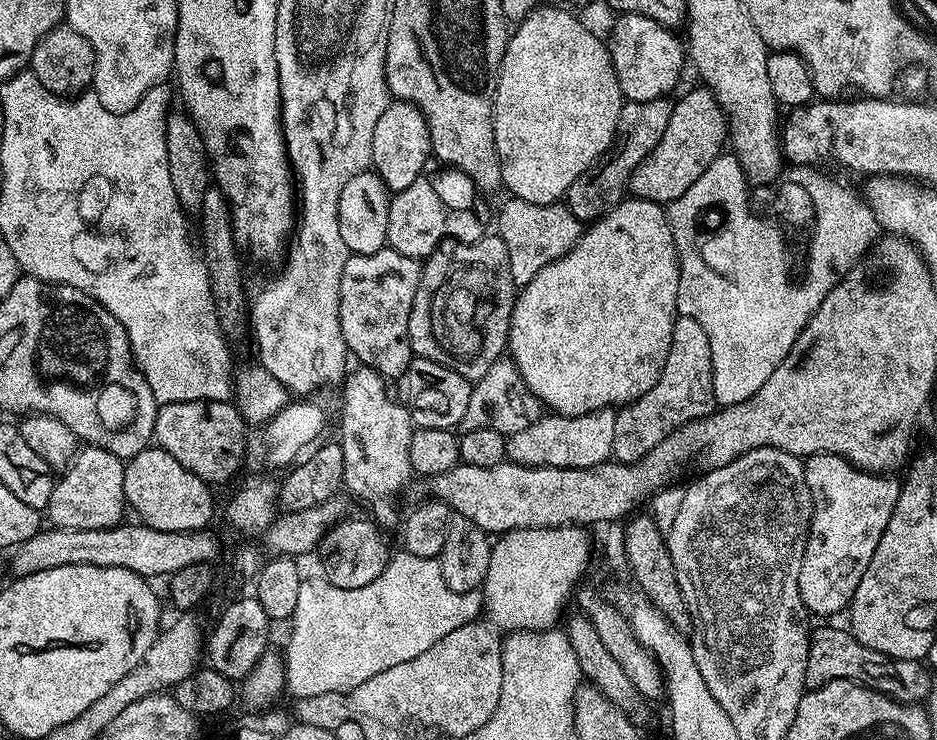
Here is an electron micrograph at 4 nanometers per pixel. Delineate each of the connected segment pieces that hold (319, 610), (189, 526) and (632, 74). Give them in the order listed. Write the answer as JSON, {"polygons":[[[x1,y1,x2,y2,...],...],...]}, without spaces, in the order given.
{"polygons":[[[403,550,391,553,386,570,370,586,358,586,358,590,342,590,342,586,334,586,329,580,317,578,317,580,305,579,298,590,298,606,294,606,294,614,290,621,292,627,292,637,288,640,288,652,284,656,284,674,286,677,286,688,289,693,293,692,293,697,313,696,314,694,330,694,331,692,347,693,348,689,358,686,366,677,373,672,381,672,390,666,398,666,398,662,410,662,410,658,418,658,422,650,430,650,434,642,438,642,446,634,458,630,458,626,466,626,477,619,478,609,482,604,482,596,479,591,475,592,455,592,446,586,442,578,439,559,427,560,418,558,418,554,410,554]],[[149,446,141,450,124,465,124,499,127,507,137,512,139,519,149,524,154,530,170,530,171,532,198,532,209,527,212,520,213,489,198,478,178,458,174,458,165,448]],[[636,12,621,15,612,28,610,51,614,74,625,101,650,102,669,95,668,91,680,80,680,71,686,68,686,48,670,28,662,27]]]}

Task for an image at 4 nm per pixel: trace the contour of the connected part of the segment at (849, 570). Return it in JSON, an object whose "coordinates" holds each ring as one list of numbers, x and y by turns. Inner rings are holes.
{"coordinates":[[817,452,804,460,806,486,812,495,812,521,802,570,798,576,800,597,809,613,832,616,851,605,852,595,870,566,878,538,894,514,901,481,892,474,863,472,841,456]]}

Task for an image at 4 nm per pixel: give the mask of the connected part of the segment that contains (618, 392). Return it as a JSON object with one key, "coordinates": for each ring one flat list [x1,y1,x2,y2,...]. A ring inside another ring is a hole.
{"coordinates":[[625,198,612,207,599,220,593,220,580,233,580,240,562,258,542,266,530,283,519,289,516,302,512,306,512,316,508,319,507,355,518,366,526,386,538,397,545,409,557,416,581,416,590,414,599,408,623,406,637,400,662,374,666,358,670,354,672,335,676,325,678,302,678,282,680,281,680,258,676,255,676,240,672,237,672,228,668,224,667,211,661,205,649,200]]}

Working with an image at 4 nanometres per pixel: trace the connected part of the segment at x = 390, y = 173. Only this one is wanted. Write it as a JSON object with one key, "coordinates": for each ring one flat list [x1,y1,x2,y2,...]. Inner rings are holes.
{"coordinates":[[393,99,374,126,371,167,376,175,388,187,389,193,401,192,425,172,431,156,430,130,422,112,408,100]]}

